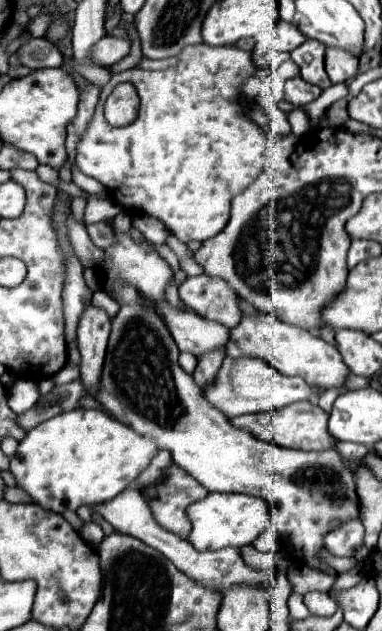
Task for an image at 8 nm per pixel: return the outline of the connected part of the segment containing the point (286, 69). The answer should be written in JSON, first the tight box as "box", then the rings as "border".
{"box":[276,60,300,78],"border":[[[286,60],[284,64],[280,64],[280,66],[276,68],[276,72],[278,72],[280,76],[284,76],[284,78],[296,78],[296,76],[300,76],[300,70],[298,70],[298,66],[294,66],[292,60]]]}

